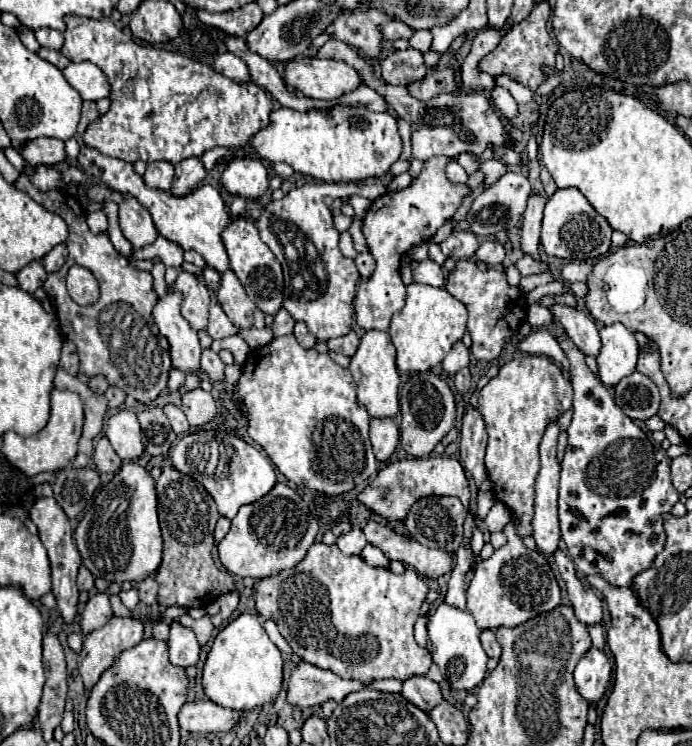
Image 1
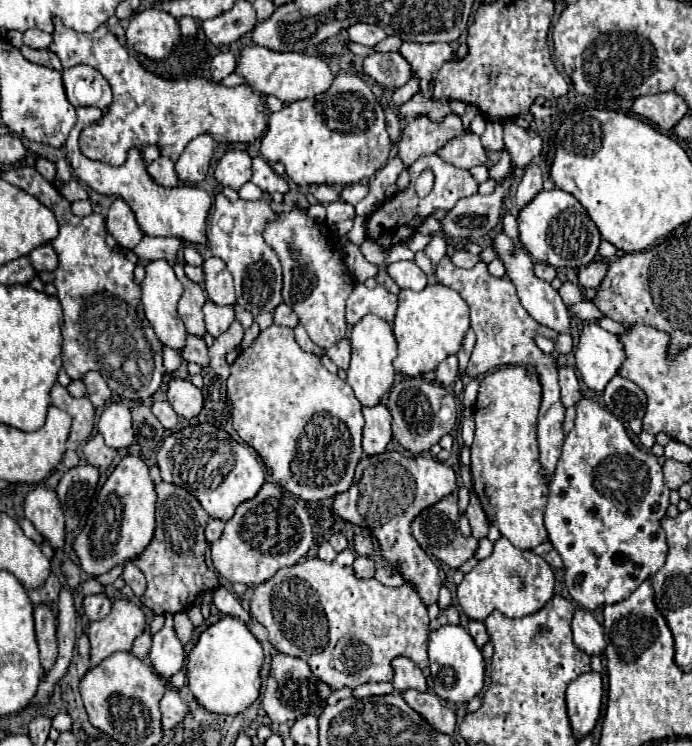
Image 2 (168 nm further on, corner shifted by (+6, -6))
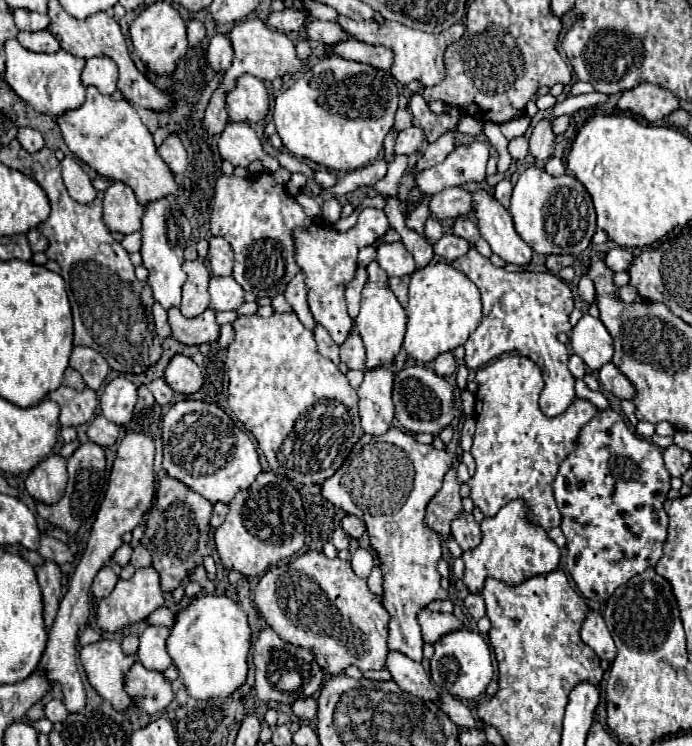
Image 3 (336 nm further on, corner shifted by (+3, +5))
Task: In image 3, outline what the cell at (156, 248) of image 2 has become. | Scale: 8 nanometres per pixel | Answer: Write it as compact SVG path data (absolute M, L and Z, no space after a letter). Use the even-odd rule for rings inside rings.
M136 231L136 233L126 235L126 237L122 239L122 247L124 247L128 253L136 253L136 251L140 251L140 233Z

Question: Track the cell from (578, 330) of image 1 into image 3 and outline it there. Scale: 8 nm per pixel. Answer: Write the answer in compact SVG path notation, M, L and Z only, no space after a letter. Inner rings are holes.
M486 187L476 189L472 193L472 201L480 235L488 241L492 251L500 255L506 263L528 265L534 251L516 233L508 209L504 209L494 193Z

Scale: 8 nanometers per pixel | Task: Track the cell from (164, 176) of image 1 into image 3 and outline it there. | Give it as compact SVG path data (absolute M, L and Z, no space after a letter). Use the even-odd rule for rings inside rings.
M170 133L164 139L164 143L158 147L158 153L164 159L164 163L170 167L174 177L184 175L184 171L188 167L188 153L186 153L186 147L182 145L182 141L176 133Z

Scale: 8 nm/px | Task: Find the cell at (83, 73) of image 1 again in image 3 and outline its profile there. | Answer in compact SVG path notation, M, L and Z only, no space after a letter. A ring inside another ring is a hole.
M104 55L90 57L86 59L82 81L86 87L94 85L100 93L112 95L118 83L118 67L110 57L104 57Z

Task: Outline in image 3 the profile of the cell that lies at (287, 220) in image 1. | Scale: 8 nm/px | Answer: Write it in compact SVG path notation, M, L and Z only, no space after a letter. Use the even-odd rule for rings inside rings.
M366 207L362 209L356 225L348 229L346 233L324 229L320 223L312 223L306 231L294 233L296 241L296 263L300 269L304 269L308 277L308 305L318 325L322 325L330 337L342 345L346 337L352 331L352 319L346 313L346 299L344 299L344 283L352 279L352 273L356 271L356 255L360 251L360 245L374 245L376 239L380 239L388 231L390 223L382 209Z

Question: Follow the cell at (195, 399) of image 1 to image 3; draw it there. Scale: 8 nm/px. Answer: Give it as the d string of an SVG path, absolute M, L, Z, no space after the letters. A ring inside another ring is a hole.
M174 355L166 367L166 383L184 395L192 395L202 387L200 367L186 355Z

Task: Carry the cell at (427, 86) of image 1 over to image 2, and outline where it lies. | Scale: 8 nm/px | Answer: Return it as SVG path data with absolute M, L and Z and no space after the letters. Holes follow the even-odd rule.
M417 92L408 102L404 103L400 108L413 108L413 116L429 116L431 120L441 120L441 116L445 116L445 112L451 112L449 102L447 100L435 100L435 98L427 98L425 94Z

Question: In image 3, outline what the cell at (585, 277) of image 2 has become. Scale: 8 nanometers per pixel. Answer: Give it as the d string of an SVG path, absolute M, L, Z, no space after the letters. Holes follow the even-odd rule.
M624 247L610 249L606 255L606 265L612 271L628 271L632 267L632 261L634 261L634 253L624 249Z

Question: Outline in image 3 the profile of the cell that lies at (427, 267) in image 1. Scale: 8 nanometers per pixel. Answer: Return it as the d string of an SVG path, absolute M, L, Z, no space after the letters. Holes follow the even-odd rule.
M400 241L380 243L376 249L376 261L390 277L404 277L416 271L412 255L406 251L406 247Z

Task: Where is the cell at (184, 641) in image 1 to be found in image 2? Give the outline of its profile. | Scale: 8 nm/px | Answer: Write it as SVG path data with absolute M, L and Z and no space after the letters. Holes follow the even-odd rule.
M165 616L165 626L153 636L149 658L151 658L151 666L155 668L155 672L165 680L169 680L175 672L183 668L187 654L185 654L181 640L177 638L173 616Z

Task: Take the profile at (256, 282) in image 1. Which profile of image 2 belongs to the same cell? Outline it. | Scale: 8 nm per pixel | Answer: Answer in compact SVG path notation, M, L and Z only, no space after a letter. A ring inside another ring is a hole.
M223 194L215 198L215 212L211 226L207 230L209 250L213 256L221 258L227 264L227 270L235 280L237 306L249 310L253 316L261 312L273 312L281 304L281 264L275 252L265 244L261 232L265 228L265 220L271 220L275 212L269 206L269 194L255 202L229 202Z

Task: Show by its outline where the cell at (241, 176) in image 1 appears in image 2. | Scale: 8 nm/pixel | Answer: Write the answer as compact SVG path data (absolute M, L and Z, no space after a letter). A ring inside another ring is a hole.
M229 148L225 156L219 160L215 178L221 186L229 186L233 190L239 190L245 182L251 180L251 158L247 152Z

